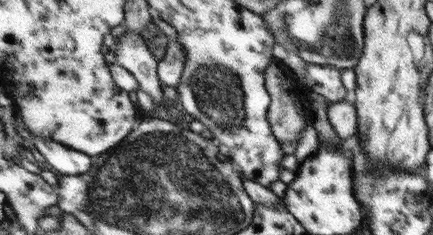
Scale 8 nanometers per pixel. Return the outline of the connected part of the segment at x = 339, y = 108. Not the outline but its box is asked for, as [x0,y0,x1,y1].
[327,95,358,144]

